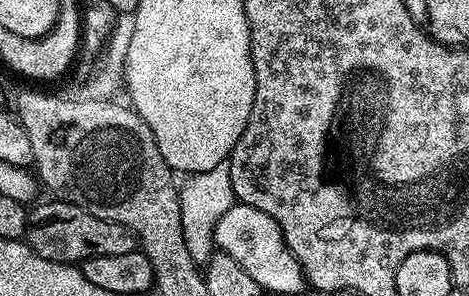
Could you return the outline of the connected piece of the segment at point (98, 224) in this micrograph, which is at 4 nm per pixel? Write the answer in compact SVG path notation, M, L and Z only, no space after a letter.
M49 201L43 206L35 205L35 210L29 211L24 235L26 245L31 246L40 256L44 256L44 260L81 264L92 256L121 256L124 252L136 249L134 233L124 224L100 220L100 216L92 216L92 212L71 202Z

